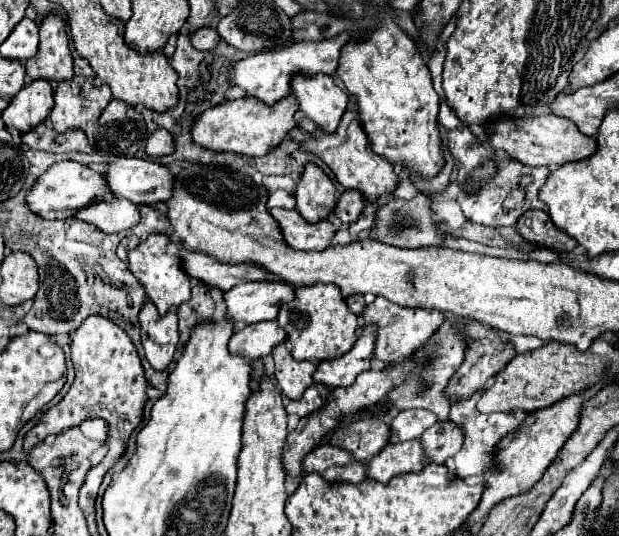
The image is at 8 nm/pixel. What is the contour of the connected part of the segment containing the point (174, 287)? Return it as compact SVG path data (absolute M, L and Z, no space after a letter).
M151 234L145 242L129 252L129 270L141 280L141 284L145 286L145 294L157 306L159 314L165 314L167 310L191 298L191 278L183 270L179 256L181 248L183 246L179 246L179 242L173 242L169 234Z

